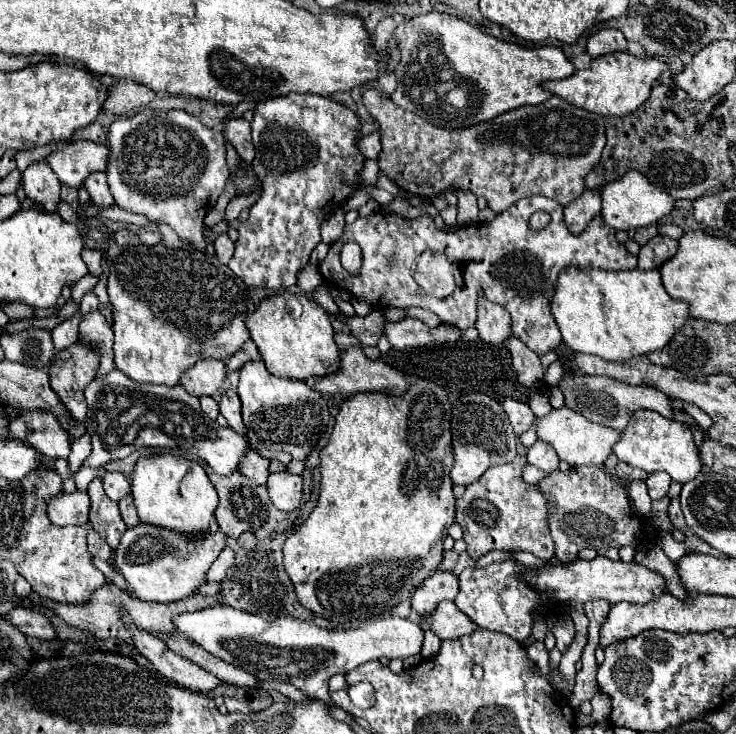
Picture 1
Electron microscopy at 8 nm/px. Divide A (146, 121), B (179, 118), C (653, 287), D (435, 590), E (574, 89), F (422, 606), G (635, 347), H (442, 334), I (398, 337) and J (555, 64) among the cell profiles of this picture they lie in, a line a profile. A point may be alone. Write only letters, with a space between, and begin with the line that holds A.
A B
C G
D F
E
H I
J

